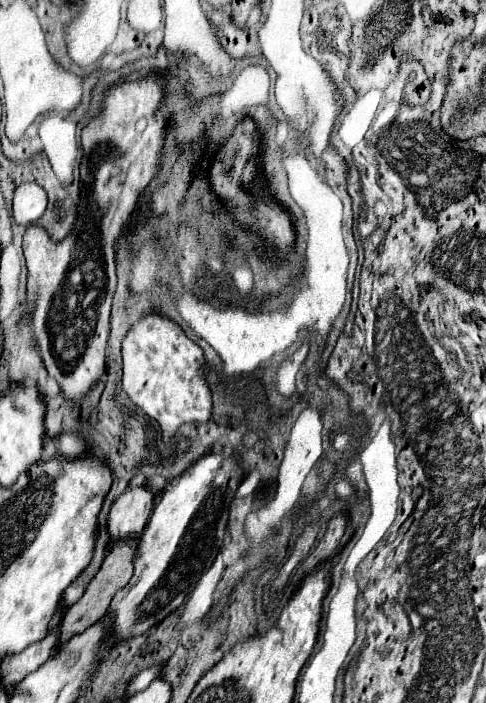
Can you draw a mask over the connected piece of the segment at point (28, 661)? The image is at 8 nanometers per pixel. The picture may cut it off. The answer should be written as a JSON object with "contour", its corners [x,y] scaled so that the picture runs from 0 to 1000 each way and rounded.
{"contour":[[[105,899],[80,916],[68,916],[56,927],[47,927],[47,933],[23,939],[23,945],[14,945],[14,950],[6,950],[6,973],[10,976],[31,976],[56,959],[72,956],[97,936],[105,936],[105,930],[117,922],[117,910],[121,910],[121,905]]]}

